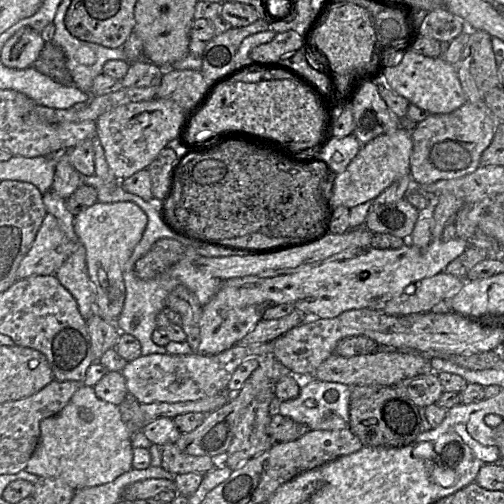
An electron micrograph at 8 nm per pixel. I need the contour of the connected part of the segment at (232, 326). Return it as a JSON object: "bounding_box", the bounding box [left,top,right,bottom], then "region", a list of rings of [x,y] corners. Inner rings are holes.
{"bounding_box":[198,238,468,355],"region":[[[460,238],[449,241],[434,239],[425,247],[407,242],[398,249],[348,248],[324,260],[299,265],[295,268],[267,270],[256,275],[229,278],[221,283],[217,293],[202,306],[200,319],[200,344],[198,352],[214,355],[234,346],[262,319],[265,310],[271,306],[289,303],[306,314],[316,314],[322,319],[335,318],[351,309],[382,309],[391,299],[399,296],[409,285],[442,271],[460,256],[468,244]]]}

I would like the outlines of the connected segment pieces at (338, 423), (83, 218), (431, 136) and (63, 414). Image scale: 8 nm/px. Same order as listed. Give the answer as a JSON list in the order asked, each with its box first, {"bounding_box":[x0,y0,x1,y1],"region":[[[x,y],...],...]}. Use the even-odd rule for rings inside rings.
[{"bounding_box":[271,375,351,430],"region":[[[311,375],[298,376],[299,396],[292,400],[281,401],[274,397],[271,414],[281,414],[294,421],[307,425],[310,430],[341,430],[349,428],[349,404],[351,386],[337,382],[326,382]]]},{"bounding_box":[74,201,147,322],"region":[[[97,201],[74,216],[74,231],[85,247],[87,272],[95,289],[95,311],[109,321],[115,322],[123,309],[124,266],[141,240],[147,223],[146,213],[131,201]]]},{"bounding_box":[410,102,496,185],"region":[[[469,102],[451,113],[430,114],[417,123],[411,133],[413,149],[410,156],[410,175],[413,185],[460,178],[476,171],[481,165],[482,153],[493,140],[496,123],[484,106]]]},{"bounding_box":[25,384,133,490],"region":[[[83,384],[59,413],[40,422],[38,444],[25,470],[38,477],[59,479],[75,490],[106,484],[133,469],[131,433],[123,422],[119,406],[99,399],[93,387]]]}]

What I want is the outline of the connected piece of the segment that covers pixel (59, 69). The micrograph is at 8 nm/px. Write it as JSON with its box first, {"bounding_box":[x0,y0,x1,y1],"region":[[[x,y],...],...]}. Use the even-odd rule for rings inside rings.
{"bounding_box":[32,42,74,85],"region":[[[46,42],[32,66],[57,83],[74,85],[64,50],[52,42]]]}

